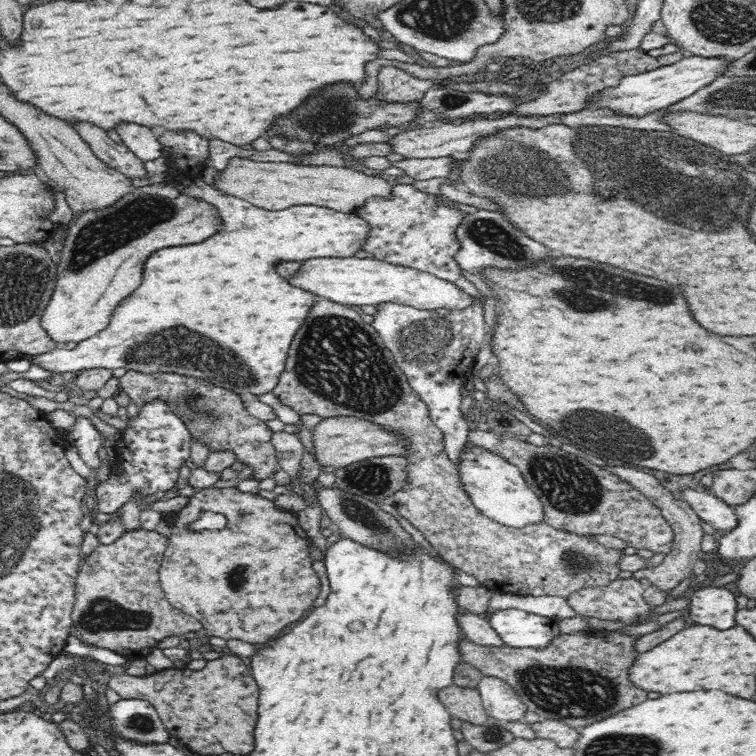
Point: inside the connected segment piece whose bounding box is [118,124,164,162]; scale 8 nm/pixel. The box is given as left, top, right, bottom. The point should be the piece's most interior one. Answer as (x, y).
(142, 143)

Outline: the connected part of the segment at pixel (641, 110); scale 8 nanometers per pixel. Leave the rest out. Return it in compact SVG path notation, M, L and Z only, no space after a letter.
M689 54L674 64L660 66L648 72L624 76L618 84L598 89L587 98L585 108L592 111L605 109L622 118L648 116L666 109L671 104L692 96L700 88L712 84L716 78L727 72L728 64L732 64L732 61L719 57L709 59Z

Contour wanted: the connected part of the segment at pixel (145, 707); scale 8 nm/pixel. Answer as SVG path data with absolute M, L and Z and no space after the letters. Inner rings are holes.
M120 699L108 710L115 728L127 740L143 743L168 743L171 735L147 700Z

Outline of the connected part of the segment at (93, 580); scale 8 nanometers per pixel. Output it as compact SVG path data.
M154 530L124 531L112 544L100 544L79 568L71 618L80 638L127 659L145 659L166 637L197 632L203 625L170 605L159 581L163 552L169 538Z

